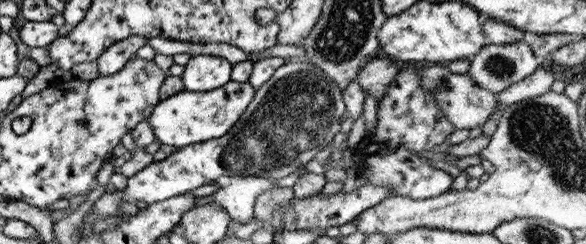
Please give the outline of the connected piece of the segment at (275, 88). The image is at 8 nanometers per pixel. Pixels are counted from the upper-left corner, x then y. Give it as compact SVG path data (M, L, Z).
M301 59L284 62L277 67L272 75L260 87L255 89L254 95L239 118L230 129L220 137L207 139L200 143L193 143L177 148L164 159L149 163L144 169L127 178L126 189L114 190L112 193L101 192L94 200L89 212L83 217L82 223L88 228L100 221L106 215L120 215L118 205L121 201L136 203L141 201L150 205L170 199L172 196L185 194L205 184L215 183L230 177L262 177L276 180L297 171L301 165L312 161L317 151L329 145L332 137L339 131L340 116L344 113L345 105L341 96L341 89L313 63Z

